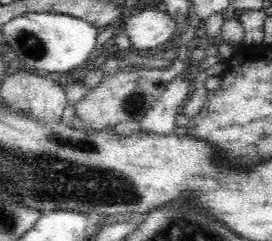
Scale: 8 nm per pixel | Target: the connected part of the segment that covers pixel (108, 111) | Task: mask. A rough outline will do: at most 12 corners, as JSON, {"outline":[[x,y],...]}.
{"outline":[[124,67],[104,75],[75,115],[102,131],[139,121],[185,68]]}

